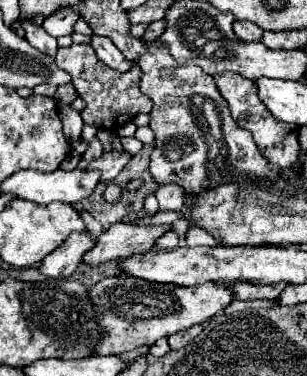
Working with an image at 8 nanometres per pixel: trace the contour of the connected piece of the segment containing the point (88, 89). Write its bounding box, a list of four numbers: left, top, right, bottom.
[55,44,153,130]

